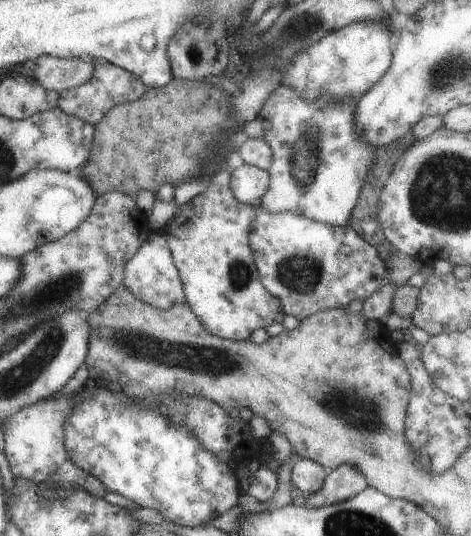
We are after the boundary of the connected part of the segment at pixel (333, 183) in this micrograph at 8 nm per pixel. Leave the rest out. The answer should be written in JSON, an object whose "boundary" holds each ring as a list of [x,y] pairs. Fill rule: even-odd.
{"boundary":[[[280,84],[269,96],[268,99],[262,104],[261,111],[259,113],[260,119],[262,119],[262,127],[264,127],[264,141],[268,143],[271,147],[273,153],[273,160],[271,166],[267,169],[270,176],[268,191],[261,197],[261,208],[270,213],[278,213],[285,211],[293,211],[297,214],[302,214],[304,217],[311,219],[315,222],[322,222],[323,224],[333,225],[333,226],[346,226],[349,222],[350,216],[352,215],[354,206],[357,204],[357,199],[360,195],[360,190],[362,185],[364,185],[365,179],[367,178],[367,173],[369,172],[369,167],[373,164],[375,160],[376,147],[370,145],[366,142],[355,129],[354,114],[355,105],[358,99],[350,98],[344,102],[335,102],[329,96],[323,96],[318,101],[307,102],[300,94],[297,94],[293,88],[288,86],[283,86]],[[308,121],[312,127],[306,133],[300,131],[300,125]]]}

